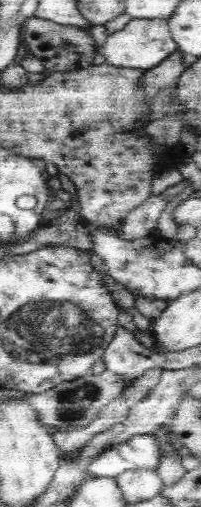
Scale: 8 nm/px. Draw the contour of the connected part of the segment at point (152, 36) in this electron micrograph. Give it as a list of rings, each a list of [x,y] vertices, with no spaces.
[[[133,18],[124,29],[109,34],[107,40],[103,43],[103,47],[99,50],[105,56],[107,64],[119,68],[138,68],[145,71],[159,65],[161,61],[164,61],[171,53],[179,49],[177,43],[173,40],[167,18],[151,20]]]

